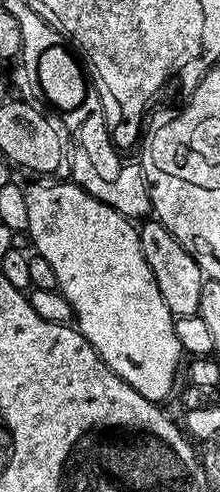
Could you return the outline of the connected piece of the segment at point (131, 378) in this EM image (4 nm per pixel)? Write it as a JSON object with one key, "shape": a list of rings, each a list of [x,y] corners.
{"shape":[[[127,166],[125,173],[127,179],[123,181],[127,181],[127,185],[123,191],[113,193],[111,189],[111,197],[105,195],[103,203],[97,201],[97,193],[84,191],[74,181],[55,184],[39,181],[36,187],[28,186],[29,225],[26,232],[30,235],[30,242],[37,254],[45,257],[45,261],[49,261],[53,268],[53,273],[57,273],[57,289],[69,301],[77,330],[89,340],[105,365],[109,365],[109,369],[113,369],[128,385],[137,389],[141,397],[151,403],[162,404],[163,398],[170,393],[171,386],[175,383],[179,358],[184,358],[185,352],[175,336],[176,316],[171,314],[169,305],[165,305],[165,297],[161,297],[161,289],[157,289],[157,281],[145,261],[145,253],[141,253],[136,224],[127,220],[143,221],[152,214],[143,168],[139,166],[138,169],[129,169]]]}

